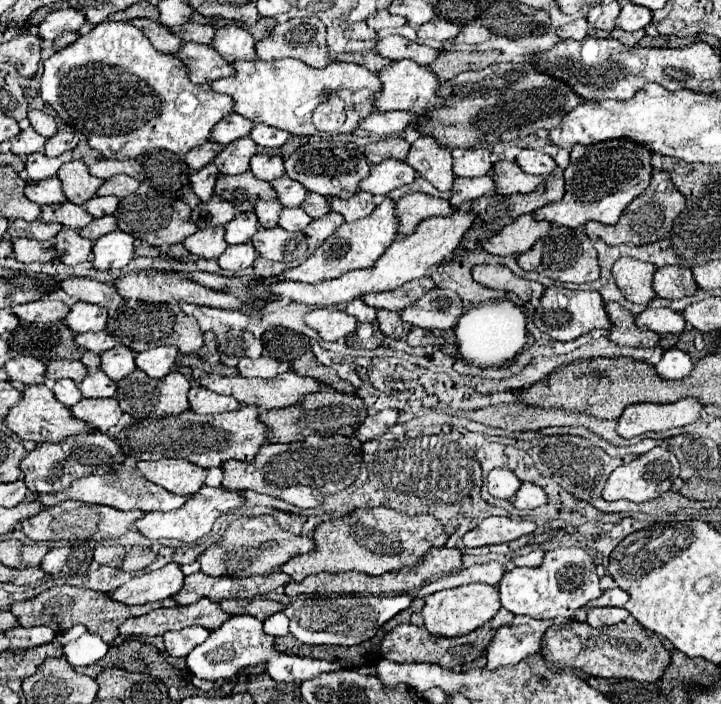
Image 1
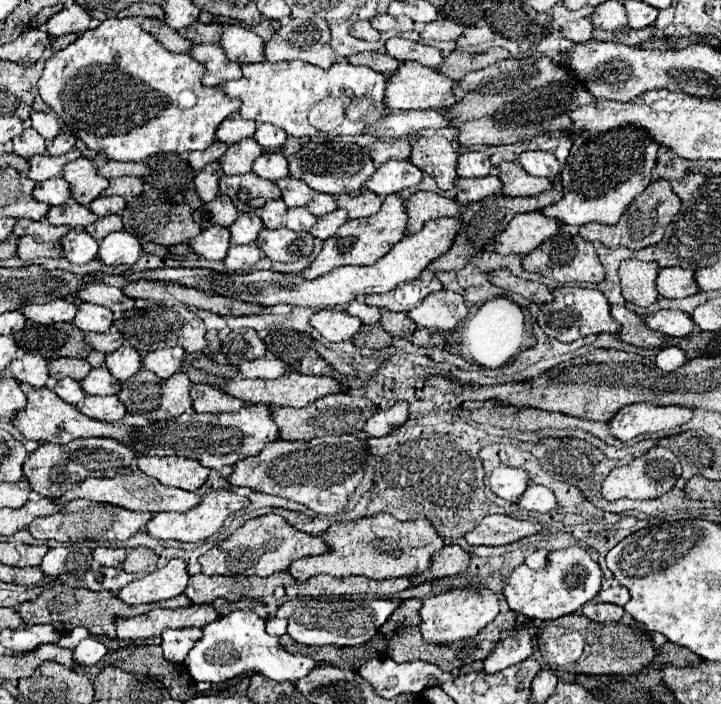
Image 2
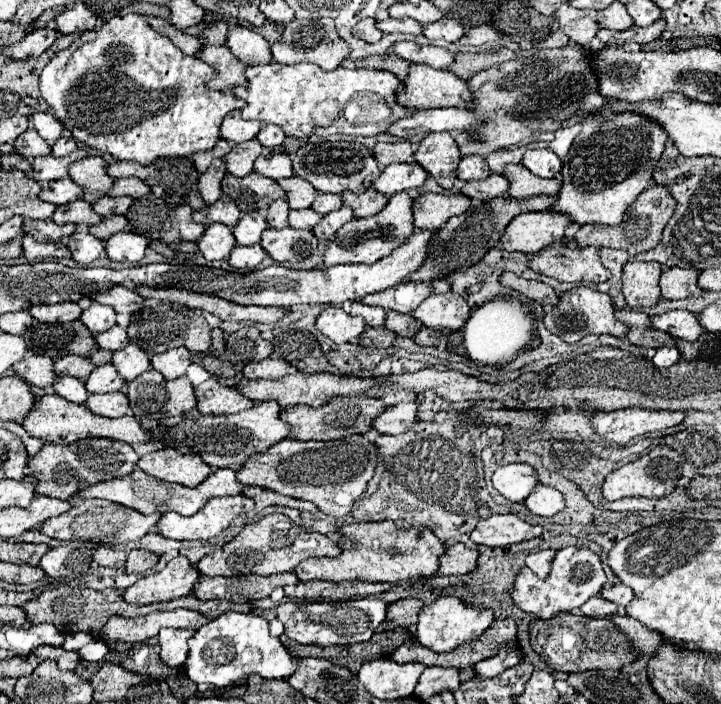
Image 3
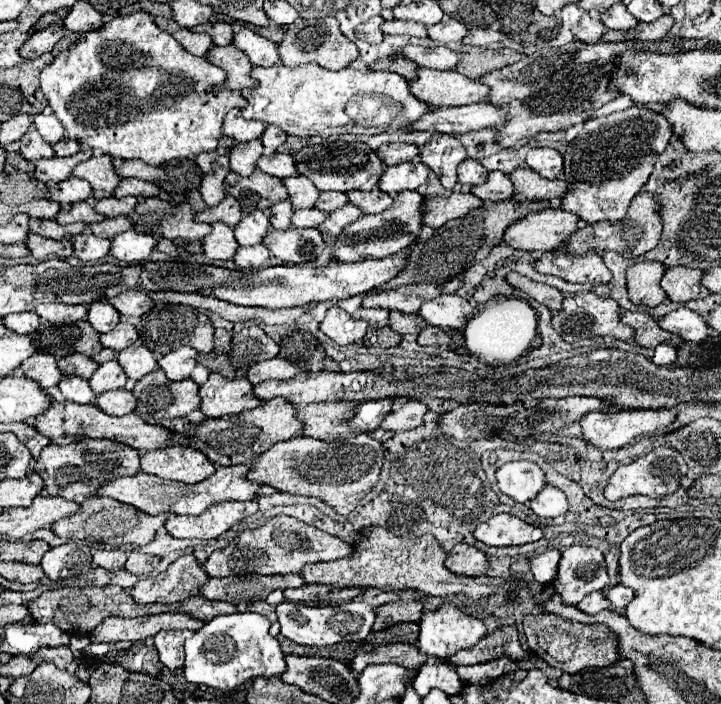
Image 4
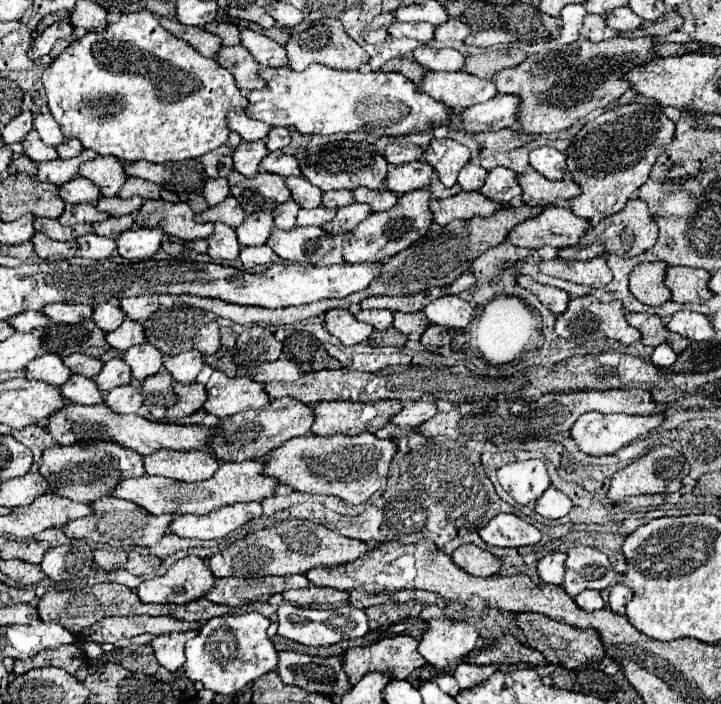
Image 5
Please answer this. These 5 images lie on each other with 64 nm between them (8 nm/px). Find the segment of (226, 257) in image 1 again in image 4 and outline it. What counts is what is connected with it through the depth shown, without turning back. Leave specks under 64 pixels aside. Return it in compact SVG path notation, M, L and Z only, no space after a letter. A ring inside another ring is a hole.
M256 244L256 246L250 246L250 248L240 246L232 260L236 262L236 266L240 266L244 270L254 270L254 268L260 268L268 258L270 258L268 248L264 244Z

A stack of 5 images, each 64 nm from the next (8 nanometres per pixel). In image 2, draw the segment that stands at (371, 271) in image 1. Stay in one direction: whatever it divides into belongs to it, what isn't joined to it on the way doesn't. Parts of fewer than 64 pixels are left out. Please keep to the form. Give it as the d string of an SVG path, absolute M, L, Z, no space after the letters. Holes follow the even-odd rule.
M460 216L454 218L438 218L438 220L428 220L424 228L416 234L404 234L404 238L390 248L386 256L382 256L374 266L344 266L336 268L316 280L306 280L298 274L280 274L272 270L260 270L260 272L250 272L250 274L220 274L214 270L206 268L160 268L160 270L150 270L146 274L136 274L136 272L126 272L118 276L104 276L98 278L106 284L124 286L128 280L134 278L148 278L148 280L164 280L164 282L178 282L190 288L206 290L206 292L216 292L220 296L230 296L242 302L252 302L252 304L292 304L292 306L312 306L312 308L336 308L344 306L358 296L366 294L382 294L394 290L398 284L408 282L418 278L430 262L446 254L454 242L454 236L462 228Z

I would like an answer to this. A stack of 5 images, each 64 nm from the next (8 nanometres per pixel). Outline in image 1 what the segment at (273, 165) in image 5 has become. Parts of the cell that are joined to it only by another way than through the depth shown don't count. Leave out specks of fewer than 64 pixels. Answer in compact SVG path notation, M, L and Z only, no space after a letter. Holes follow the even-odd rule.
M256 154L250 160L250 170L256 178L272 182L280 176L284 176L284 160L280 156L266 156L266 154Z

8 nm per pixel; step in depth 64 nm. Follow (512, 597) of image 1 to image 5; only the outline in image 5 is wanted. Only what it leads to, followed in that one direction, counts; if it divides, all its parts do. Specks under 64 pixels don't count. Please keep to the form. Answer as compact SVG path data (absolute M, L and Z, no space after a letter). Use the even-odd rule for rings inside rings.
M574 546L566 552L566 572L564 572L564 590L570 598L584 590L604 590L618 576L608 562L608 556L598 548Z

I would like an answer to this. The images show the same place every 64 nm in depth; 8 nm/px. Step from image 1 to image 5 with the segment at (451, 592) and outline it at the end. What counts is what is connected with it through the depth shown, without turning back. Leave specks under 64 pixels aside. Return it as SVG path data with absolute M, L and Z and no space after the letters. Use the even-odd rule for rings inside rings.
M454 618L428 620L428 628L420 638L418 650L430 664L444 670L450 664L460 664L462 658L476 648L478 638L478 628L468 622L458 622Z

